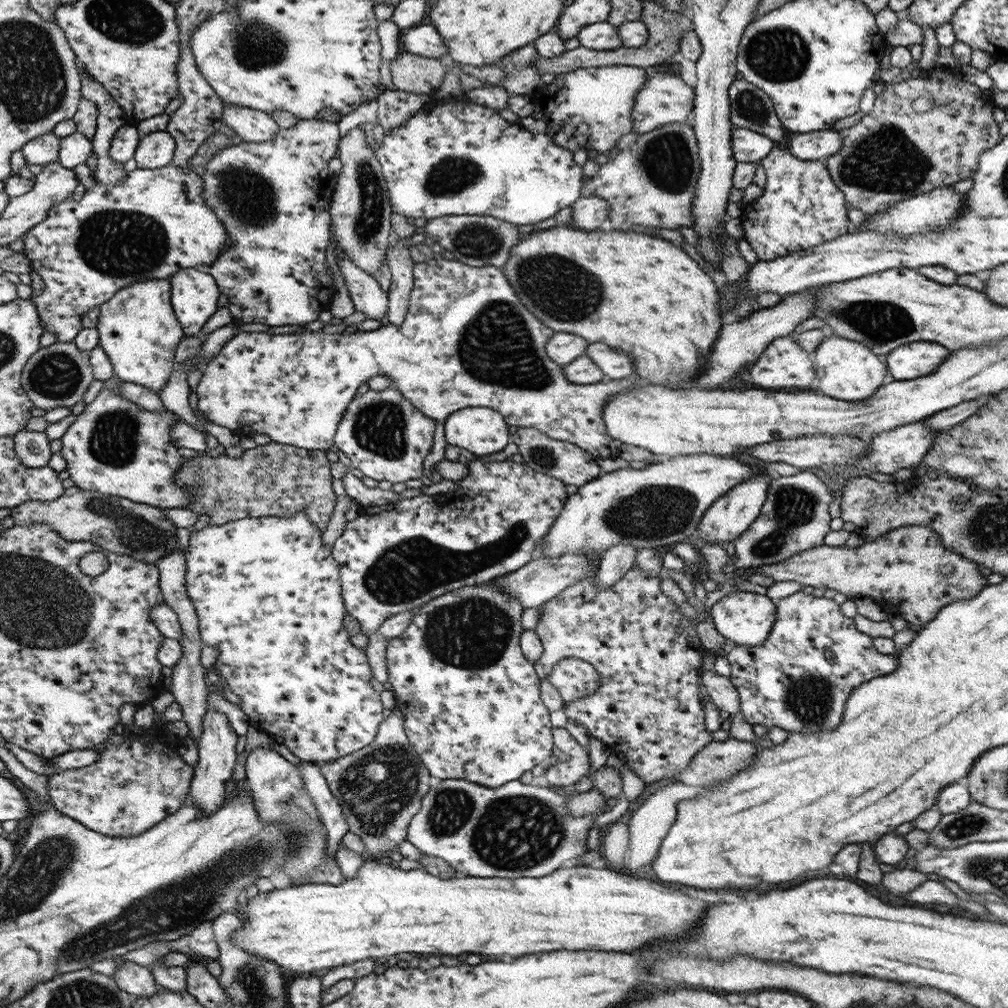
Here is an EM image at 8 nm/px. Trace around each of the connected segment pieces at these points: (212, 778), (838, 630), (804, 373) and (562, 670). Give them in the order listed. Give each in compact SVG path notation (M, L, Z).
M208 710L202 724L202 735L199 738L199 761L194 768L195 776L191 780L191 790L186 803L194 803L203 815L213 815L219 809L226 796L226 782L232 778L236 766L236 733L232 729L228 718L218 711Z
M802 590L778 599L777 619L770 634L760 646L735 645L725 654L731 666L731 683L740 696L740 711L750 725L778 727L787 732L836 730L842 723L848 694L861 684L885 674L892 674L899 662L896 653L885 655L873 645L873 638L858 631L854 619L841 613L834 599L805 594Z
M794 333L781 336L768 345L754 365L749 368L748 378L760 389L772 391L788 390L791 393L799 390L811 390L815 387L816 373L812 354L804 351L798 345L797 335Z
M570 657L559 660L545 679L556 687L565 703L570 703L596 692L600 675L589 662Z

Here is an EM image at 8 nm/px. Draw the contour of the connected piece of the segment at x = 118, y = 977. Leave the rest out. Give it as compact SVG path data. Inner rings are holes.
M126 960L126 964L120 964L116 972L112 976L115 983L137 998L152 996L160 989L150 968L136 964L136 961Z

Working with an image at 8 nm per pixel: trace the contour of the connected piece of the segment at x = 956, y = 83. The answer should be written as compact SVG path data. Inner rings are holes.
M943 65L935 66L926 71L924 76L914 76L914 78L905 81L897 80L887 83L883 91L876 95L873 109L864 115L859 123L839 131L843 144L842 148L836 154L824 160L834 184L845 194L845 199L850 206L864 214L871 215L888 210L891 204L900 202L906 197L924 194L930 192L933 188L956 184L960 180L971 178L976 174L980 155L988 149L994 148L1003 139L1003 136L999 133L999 124L992 118L992 110L996 106L992 97L993 92L994 90L980 89L977 85L962 81L958 75L958 67Z

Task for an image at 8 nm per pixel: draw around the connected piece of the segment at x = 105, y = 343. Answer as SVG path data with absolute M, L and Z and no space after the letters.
M146 280L132 284L116 292L110 300L100 305L100 314L97 323L100 348L112 363L115 376L124 382L141 384L159 394L160 389L168 382L172 370L177 368L175 361L176 350L181 340L185 337L183 325L175 315L171 303L172 287L170 280Z

